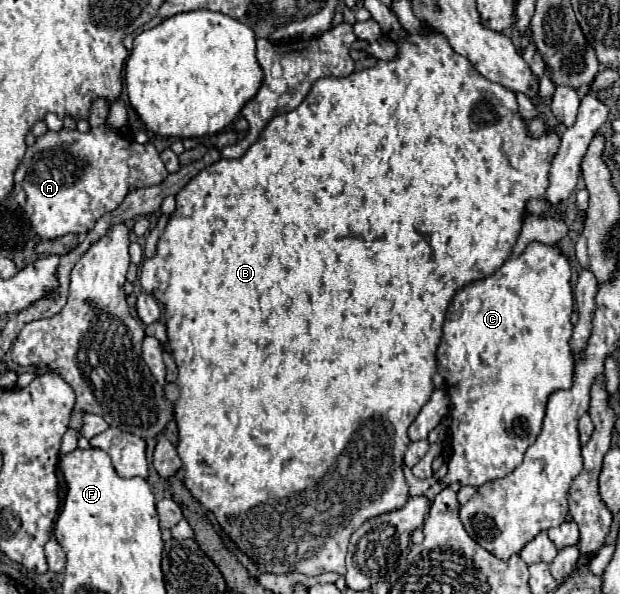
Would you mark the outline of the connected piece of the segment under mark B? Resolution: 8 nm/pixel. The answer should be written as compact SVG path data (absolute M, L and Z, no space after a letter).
M424 28L422 34L408 32L404 40L396 42L396 50L398 52L392 60L376 60L374 66L364 68L360 72L352 72L346 78L320 78L310 88L304 102L292 112L274 116L270 120L270 124L260 132L258 140L238 160L218 160L212 166L204 168L198 176L194 176L194 180L190 180L190 184L186 184L186 188L182 188L182 192L178 192L178 196L176 196L176 210L174 210L168 226L164 228L162 236L158 238L156 254L152 258L144 258L144 262L142 262L140 284L148 294L154 294L156 300L164 304L168 340L170 340L172 356L174 356L176 366L178 366L176 384L180 388L180 400L174 404L174 418L176 418L176 424L178 424L178 438L180 438L176 450L178 450L178 456L184 464L184 486L192 492L192 496L204 508L214 512L220 526L230 534L230 538L236 542L236 546L242 552L246 552L256 564L260 564L260 568L264 572L280 574L280 572L298 570L306 576L318 576L322 572L344 574L346 572L344 556L346 556L346 546L348 546L348 540L352 536L352 532L356 528L360 528L368 518L398 510L406 504L408 486L406 486L404 474L402 474L404 452L410 444L406 430L410 426L410 414L412 414L412 420L414 420L434 392L432 376L436 372L436 348L438 348L438 342L442 338L442 324L444 324L444 318L446 318L448 304L462 286L466 286L466 284L478 280L478 278L490 276L492 272L496 272L508 260L508 256L512 254L512 248L518 240L524 216L526 216L526 202L532 200L532 198L546 198L550 160L554 158L554 152L558 152L560 136L554 130L548 130L546 134L542 134L538 138L532 138L530 132L528 132L526 120L522 118L522 114L518 110L516 94L512 90L508 90L506 86L490 82L482 74L478 74L466 58L458 56L452 50L452 46L448 44L446 36L442 36L442 32L438 32L434 28Z

